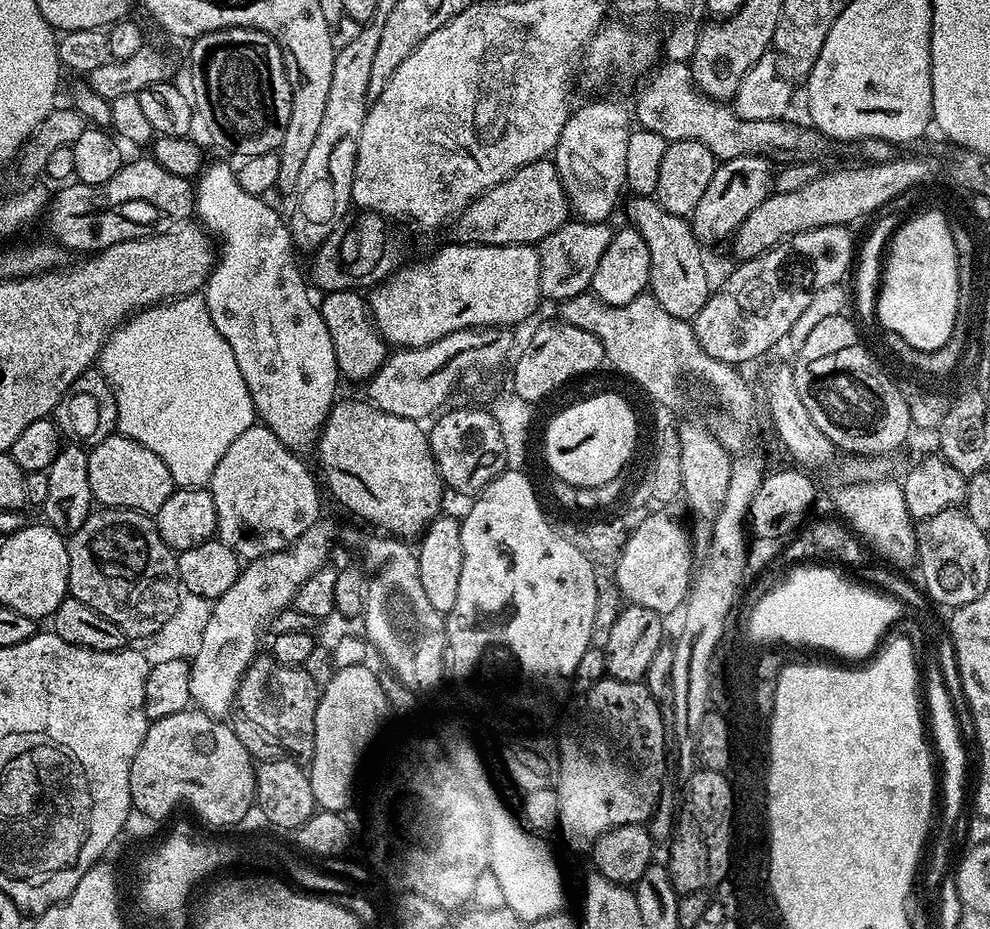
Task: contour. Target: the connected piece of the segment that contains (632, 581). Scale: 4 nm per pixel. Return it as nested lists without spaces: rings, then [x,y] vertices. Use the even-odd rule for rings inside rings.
[[[653,511],[636,530],[629,534],[628,540],[620,548],[619,556],[614,561],[616,576],[614,583],[618,586],[621,597],[628,604],[646,606],[661,614],[669,614],[681,607],[688,599],[688,593],[694,581],[694,566],[692,570],[692,552],[694,545],[690,539],[689,529],[676,516],[668,512]]]

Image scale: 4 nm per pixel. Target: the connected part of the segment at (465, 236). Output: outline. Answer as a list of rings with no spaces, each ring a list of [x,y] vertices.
[[[551,159],[535,160],[522,166],[513,176],[507,176],[490,190],[472,201],[454,221],[455,239],[461,244],[539,245],[540,241],[563,224],[569,223],[568,195],[560,181],[560,175]]]

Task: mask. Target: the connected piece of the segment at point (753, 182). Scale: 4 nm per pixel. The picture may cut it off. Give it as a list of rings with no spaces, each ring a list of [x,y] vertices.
[[[740,155],[717,165],[710,186],[706,186],[690,217],[692,230],[701,245],[716,244],[724,239],[727,241],[740,229],[742,222],[750,218],[750,210],[754,210],[754,206],[762,206],[764,199],[772,195],[774,167],[771,164],[769,157]]]

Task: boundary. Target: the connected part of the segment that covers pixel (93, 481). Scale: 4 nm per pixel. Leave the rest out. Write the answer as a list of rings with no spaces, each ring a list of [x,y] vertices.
[[[113,434],[95,441],[88,453],[88,473],[93,501],[105,508],[129,508],[154,514],[174,491],[166,462],[154,450],[146,450],[142,442],[134,442],[129,436]]]

